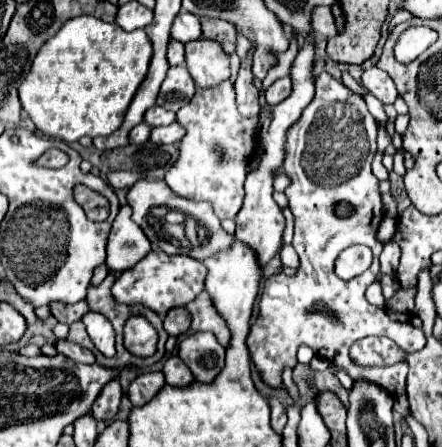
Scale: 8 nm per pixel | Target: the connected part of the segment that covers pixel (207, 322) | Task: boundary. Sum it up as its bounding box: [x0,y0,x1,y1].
[184,289,232,349]

